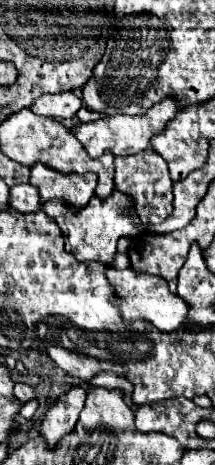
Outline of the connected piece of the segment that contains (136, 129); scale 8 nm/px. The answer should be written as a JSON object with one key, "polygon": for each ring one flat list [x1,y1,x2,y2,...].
{"polygon":[[165,98,163,102,155,104,153,108,149,108,145,114,141,116,127,116,127,114,115,114,109,118,99,118,95,122,87,122,87,124,79,124,75,128,71,128,73,136,81,142,81,146,87,150,89,158,99,158,105,150,113,152,113,156,129,156,129,154,137,154,149,148,149,140,155,132,163,130,165,124,177,114,175,102,171,98]]}

